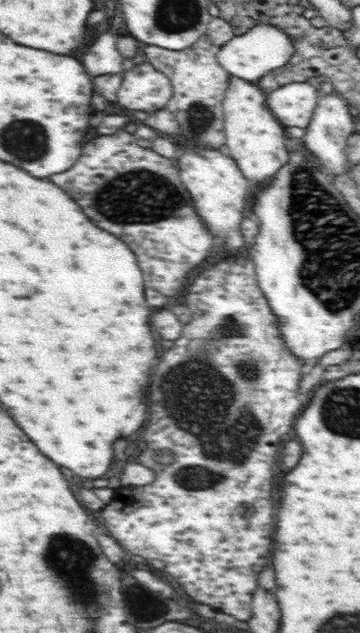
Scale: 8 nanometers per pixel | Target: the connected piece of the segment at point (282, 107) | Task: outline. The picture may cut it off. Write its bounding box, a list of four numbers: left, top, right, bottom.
[267,83,320,128]

